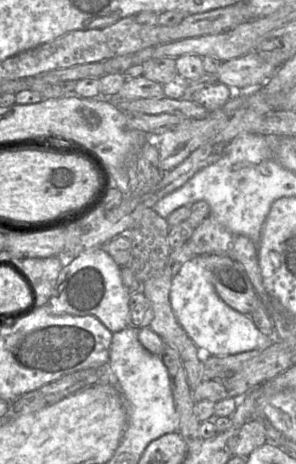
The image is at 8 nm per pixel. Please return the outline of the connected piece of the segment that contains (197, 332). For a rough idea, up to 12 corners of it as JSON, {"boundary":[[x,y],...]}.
{"boundary":[[193,256],[172,277],[177,322],[204,357],[274,343],[218,296]]}

